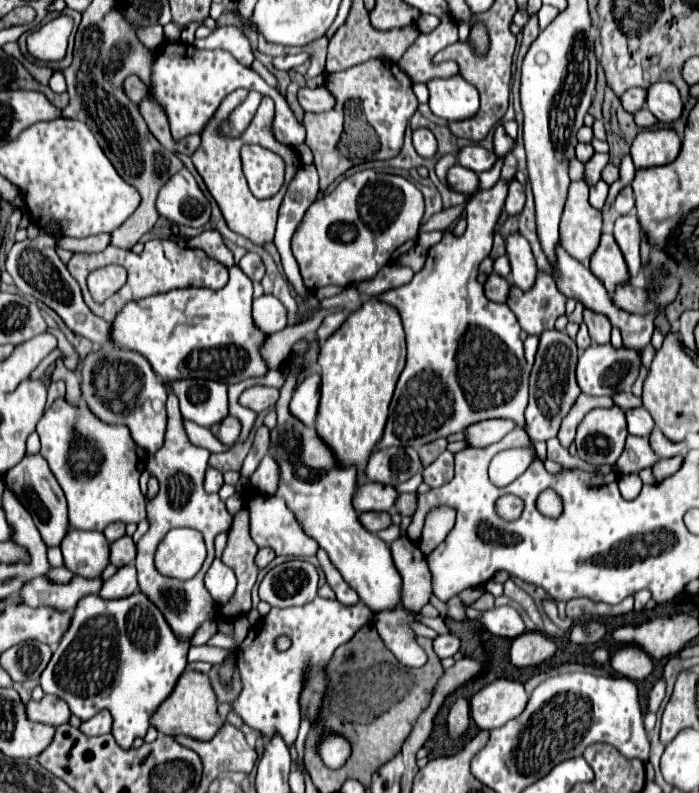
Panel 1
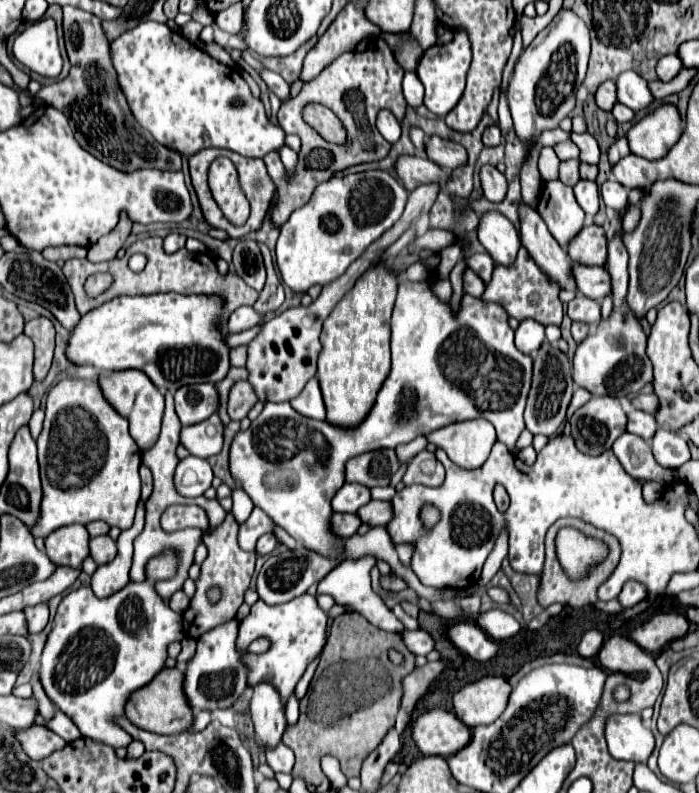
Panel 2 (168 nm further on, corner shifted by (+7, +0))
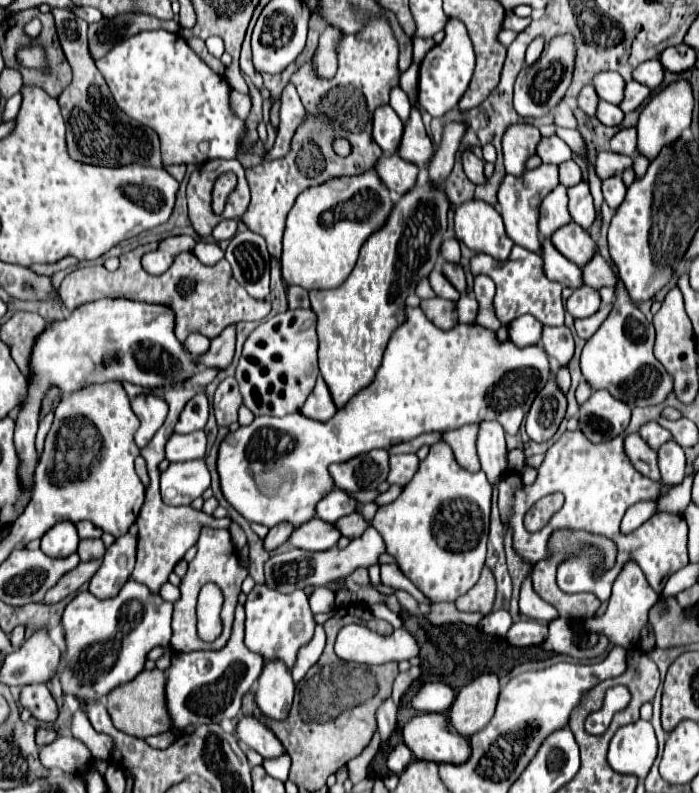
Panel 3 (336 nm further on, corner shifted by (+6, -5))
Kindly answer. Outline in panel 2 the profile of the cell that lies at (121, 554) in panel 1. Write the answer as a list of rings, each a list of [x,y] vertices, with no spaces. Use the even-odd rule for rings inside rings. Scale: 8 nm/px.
[[[95,536],[89,540],[89,556],[97,564],[111,562],[115,558],[115,542],[109,536]]]

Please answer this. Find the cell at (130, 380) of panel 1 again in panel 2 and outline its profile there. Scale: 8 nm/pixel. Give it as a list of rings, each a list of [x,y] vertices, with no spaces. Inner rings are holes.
[[[111,372],[107,376],[103,376],[99,380],[105,398],[111,402],[111,406],[129,420],[129,432],[133,436],[133,440],[137,442],[137,446],[141,450],[147,450],[155,444],[155,440],[159,438],[159,430],[161,430],[161,418],[163,418],[163,396],[159,394],[159,390],[151,384],[151,380],[147,380],[147,376],[143,376],[143,372]]]

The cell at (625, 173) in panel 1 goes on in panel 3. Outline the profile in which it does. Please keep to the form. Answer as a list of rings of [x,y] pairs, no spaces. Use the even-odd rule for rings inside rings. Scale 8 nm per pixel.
[[[622,129],[610,139],[610,151],[614,153],[624,153],[624,155],[634,155],[636,153],[636,129]]]

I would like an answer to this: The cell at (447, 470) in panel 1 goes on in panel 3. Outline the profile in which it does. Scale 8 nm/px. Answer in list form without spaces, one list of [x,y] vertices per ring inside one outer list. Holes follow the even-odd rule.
[[[392,455],[388,481],[404,487],[408,485],[408,481],[412,481],[418,467],[420,467],[420,459],[416,455]]]

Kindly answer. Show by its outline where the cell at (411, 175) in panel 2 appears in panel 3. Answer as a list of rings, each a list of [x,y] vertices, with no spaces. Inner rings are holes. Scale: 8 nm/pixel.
[[[400,155],[382,157],[376,165],[376,173],[394,197],[402,197],[404,193],[408,193],[418,179],[418,167],[410,161],[404,161]]]

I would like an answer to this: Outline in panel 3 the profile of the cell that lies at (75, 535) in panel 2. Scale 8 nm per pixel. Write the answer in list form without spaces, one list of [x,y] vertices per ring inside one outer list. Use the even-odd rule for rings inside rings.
[[[58,523],[56,527],[52,527],[44,537],[42,537],[42,551],[48,557],[68,557],[72,553],[76,553],[80,543],[80,537],[76,533],[76,525],[74,523]]]

